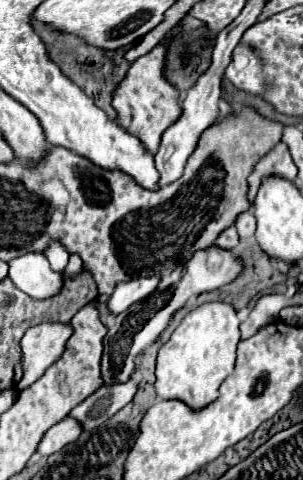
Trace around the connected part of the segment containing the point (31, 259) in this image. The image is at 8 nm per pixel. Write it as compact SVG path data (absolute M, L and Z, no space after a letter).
M25 254L9 262L11 282L35 300L47 300L61 292L63 280L59 272L49 268L49 262L43 254Z

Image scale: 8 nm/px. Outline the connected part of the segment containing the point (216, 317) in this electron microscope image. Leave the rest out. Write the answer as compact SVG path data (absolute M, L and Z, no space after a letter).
M209 302L189 312L169 342L159 348L155 370L155 392L159 400L181 400L199 412L219 398L219 386L235 368L235 350L239 344L239 318L225 302Z

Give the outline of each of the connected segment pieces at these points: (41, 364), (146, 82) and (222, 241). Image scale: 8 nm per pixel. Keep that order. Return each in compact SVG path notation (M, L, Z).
M44 322L25 332L20 342L23 348L23 377L16 386L18 391L33 384L55 360L59 360L71 334L71 324L61 322Z
M155 46L149 54L135 60L125 80L117 86L117 92L113 94L113 106L119 114L117 122L127 132L137 136L151 152L158 150L163 132L181 114L181 106L177 102L179 92L165 80L165 76L161 76L161 64L165 62L163 58L165 58L165 46Z
M233 226L227 228L227 230L217 238L217 246L219 246L219 248L225 248L225 250L235 250L237 244L239 244L239 234L237 234L237 230L235 230Z

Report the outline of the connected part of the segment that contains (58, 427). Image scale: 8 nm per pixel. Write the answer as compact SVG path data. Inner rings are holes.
M65 418L61 420L59 424L55 424L53 428L47 430L47 434L43 436L39 448L37 448L37 454L41 456L51 456L55 452L59 452L61 448L65 448L67 444L75 442L81 434L81 422L75 420L75 418Z

